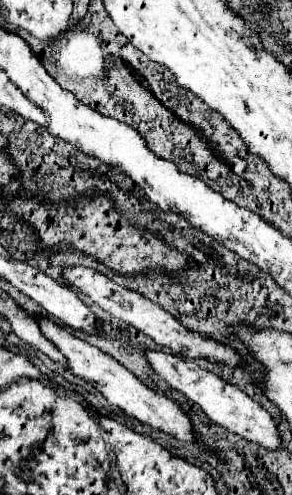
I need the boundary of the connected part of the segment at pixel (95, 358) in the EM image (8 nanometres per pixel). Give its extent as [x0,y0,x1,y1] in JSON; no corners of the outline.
[37,318,195,442]

